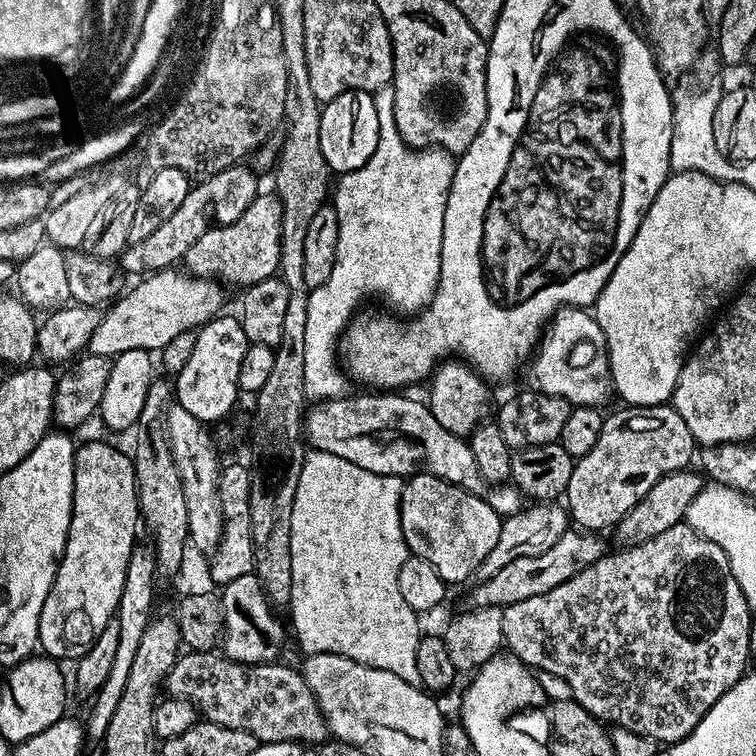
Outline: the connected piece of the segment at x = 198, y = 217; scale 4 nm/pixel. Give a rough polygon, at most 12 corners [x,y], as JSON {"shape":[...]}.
{"shape":[[233,166],[189,187],[182,206],[118,257],[161,272],[208,228],[229,224],[258,195],[257,173]]}

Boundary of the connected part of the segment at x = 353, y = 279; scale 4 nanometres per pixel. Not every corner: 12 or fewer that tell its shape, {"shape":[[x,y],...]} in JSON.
{"shape":[[394,90],[378,146],[335,181],[338,254],[308,292],[304,395],[367,296],[419,310],[440,284],[456,160],[407,144]]}

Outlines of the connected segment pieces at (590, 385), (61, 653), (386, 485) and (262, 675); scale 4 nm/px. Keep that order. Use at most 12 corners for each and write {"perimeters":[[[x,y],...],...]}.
{"perimeters":[[[569,306],[527,368],[531,391],[574,406],[613,391],[595,315]],[[76,449],[70,534],[38,648],[75,662],[113,623],[138,543],[131,455]],[[305,455],[290,628],[419,685],[401,477]],[[185,651],[166,692],[262,744],[329,739],[303,671]]]}

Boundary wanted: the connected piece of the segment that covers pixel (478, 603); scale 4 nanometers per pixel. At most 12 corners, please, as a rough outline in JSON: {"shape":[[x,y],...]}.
{"shape":[[569,530],[471,585],[468,608],[505,608],[562,586],[606,554]]}

